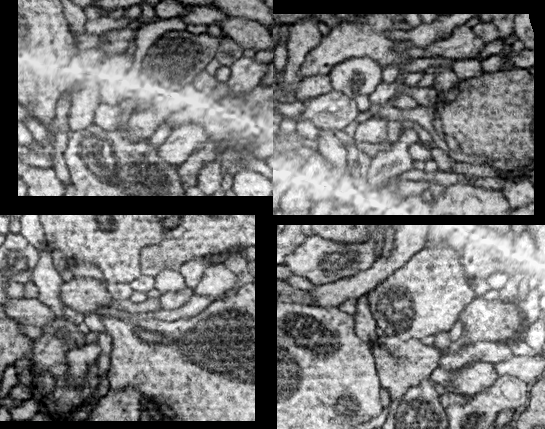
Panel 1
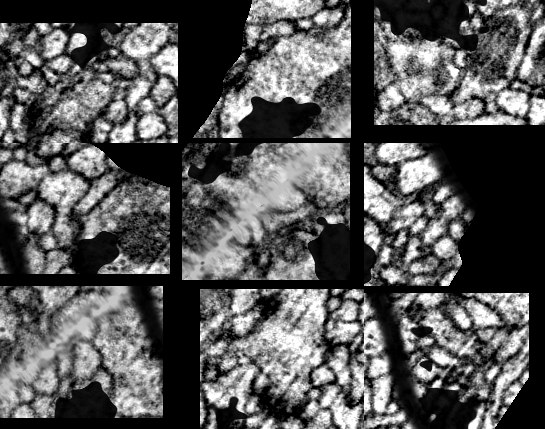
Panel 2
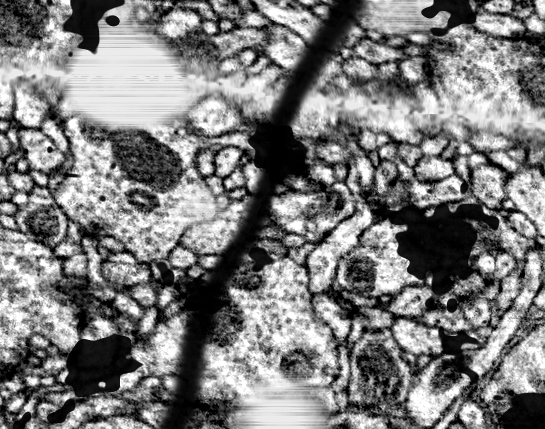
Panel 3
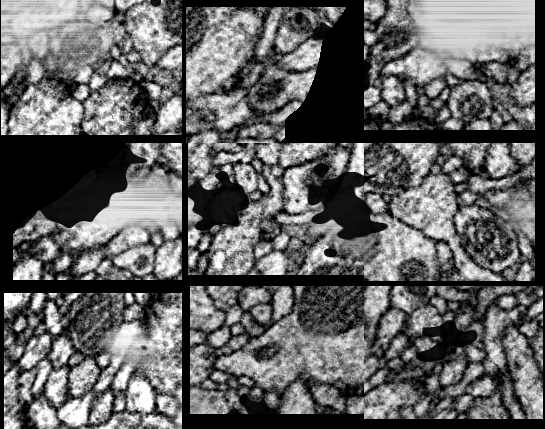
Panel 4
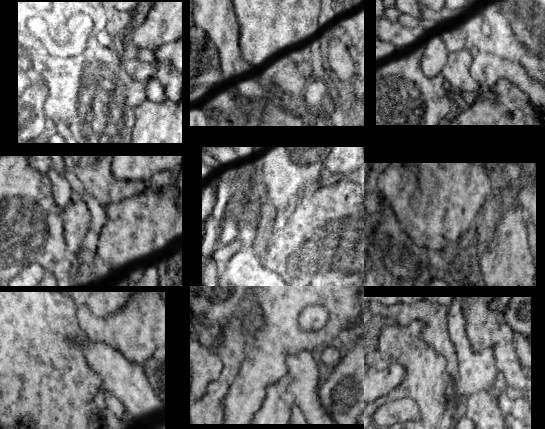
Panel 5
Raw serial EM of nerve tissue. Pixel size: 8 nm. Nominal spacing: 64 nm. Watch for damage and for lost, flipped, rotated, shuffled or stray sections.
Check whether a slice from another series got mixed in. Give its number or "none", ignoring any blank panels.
5

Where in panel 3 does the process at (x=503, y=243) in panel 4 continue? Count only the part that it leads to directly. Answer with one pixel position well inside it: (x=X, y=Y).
(x=381, y=378)

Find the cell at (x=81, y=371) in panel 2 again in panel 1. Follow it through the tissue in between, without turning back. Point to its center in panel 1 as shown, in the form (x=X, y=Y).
(x=145, y=283)

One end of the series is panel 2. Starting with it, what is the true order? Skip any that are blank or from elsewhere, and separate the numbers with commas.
2, 3, 1, 4

